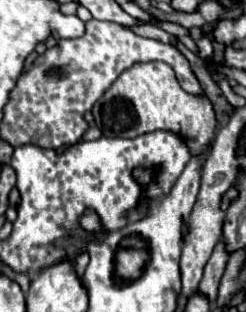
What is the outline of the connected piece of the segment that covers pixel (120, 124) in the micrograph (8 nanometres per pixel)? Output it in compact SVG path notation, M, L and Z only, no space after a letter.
M162 61L134 63L128 67L128 71L124 71L94 103L92 115L96 127L108 137L138 137L154 129L170 129L182 135L192 155L202 153L214 139L216 131L216 113L212 109L212 101L206 95L188 95L180 87L172 67Z

